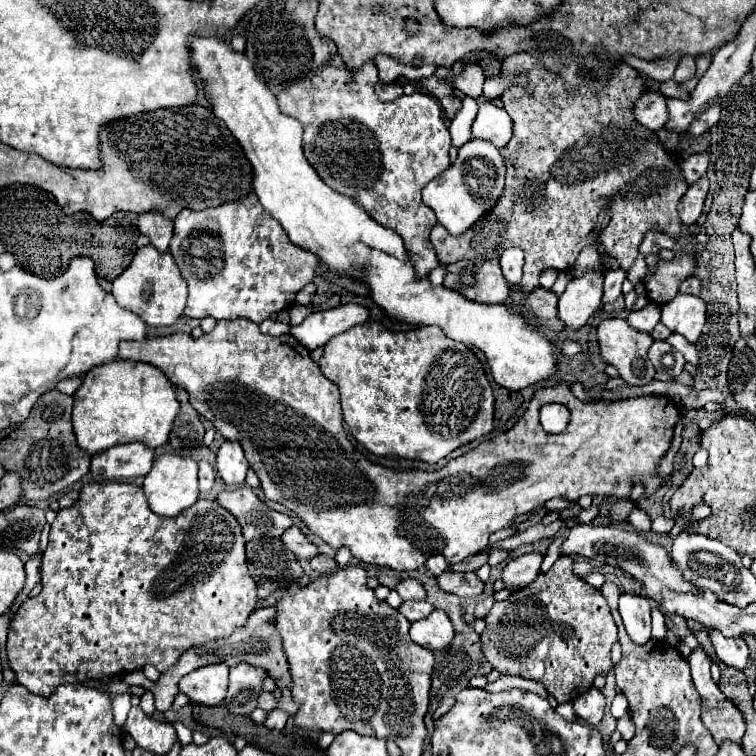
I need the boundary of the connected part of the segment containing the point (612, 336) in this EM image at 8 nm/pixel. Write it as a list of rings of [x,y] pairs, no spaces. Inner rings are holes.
[[[605,319],[597,327],[597,341],[601,349],[601,359],[613,365],[629,385],[647,385],[655,377],[655,369],[647,359],[647,349],[653,343],[651,335],[633,329],[625,319]]]

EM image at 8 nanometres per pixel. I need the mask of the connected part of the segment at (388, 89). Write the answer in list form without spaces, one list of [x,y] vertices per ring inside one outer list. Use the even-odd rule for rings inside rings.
[[[377,83],[377,85],[375,85],[375,95],[379,97],[379,101],[391,103],[391,101],[395,101],[395,99],[399,99],[399,97],[403,95],[403,89],[401,89],[401,85],[397,85],[397,83],[389,83],[389,85]]]

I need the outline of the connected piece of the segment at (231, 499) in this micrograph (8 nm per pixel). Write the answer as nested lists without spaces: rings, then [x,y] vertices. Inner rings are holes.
[[[251,487],[223,489],[215,501],[235,515],[243,529],[245,541],[255,537],[281,537],[281,533],[293,525],[289,515],[269,509]]]

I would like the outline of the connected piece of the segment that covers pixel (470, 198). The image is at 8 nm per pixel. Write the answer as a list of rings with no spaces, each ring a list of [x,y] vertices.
[[[471,139],[459,149],[457,161],[451,163],[443,173],[439,173],[423,187],[423,203],[435,211],[437,221],[451,235],[461,235],[485,211],[489,211],[495,205],[495,201],[503,191],[503,185],[505,185],[505,165],[499,149],[493,143]]]

